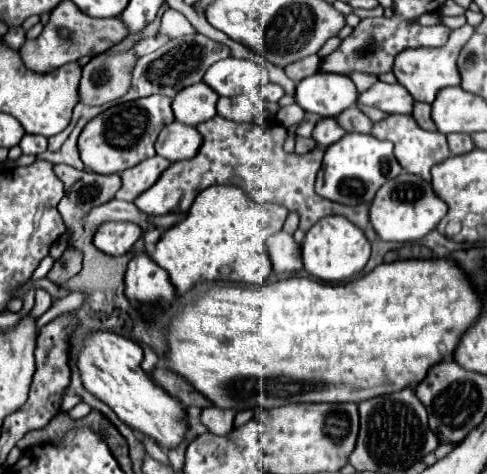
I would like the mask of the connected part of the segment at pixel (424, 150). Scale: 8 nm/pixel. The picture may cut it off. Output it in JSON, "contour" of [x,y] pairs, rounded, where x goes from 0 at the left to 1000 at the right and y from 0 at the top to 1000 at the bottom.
{"contour":[[[799,241],[795,249],[786,249],[782,257],[766,262],[766,278],[770,291],[778,295],[807,295],[811,304],[811,333],[815,342],[828,350],[828,359],[836,359],[840,367],[864,371],[869,380],[885,380],[885,350],[918,338],[926,329],[922,312],[918,312],[918,291],[906,278],[877,278],[869,270],[856,266],[856,257],[848,253],[848,245],[823,245],[823,241]]]}

